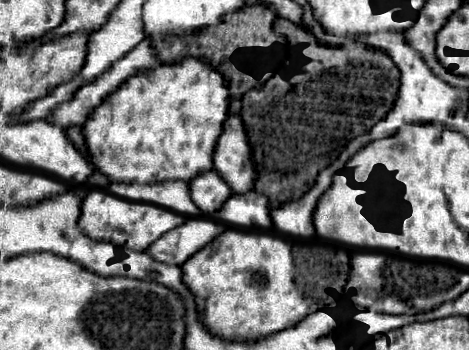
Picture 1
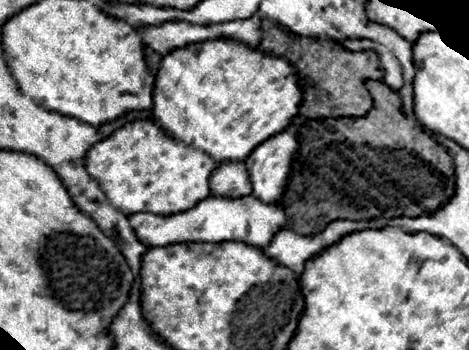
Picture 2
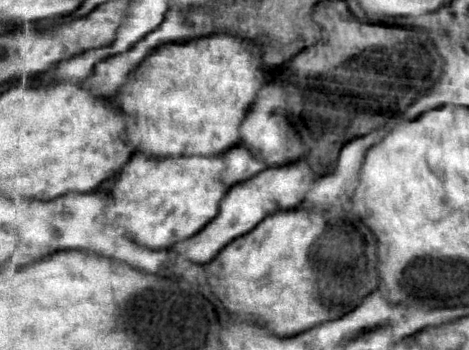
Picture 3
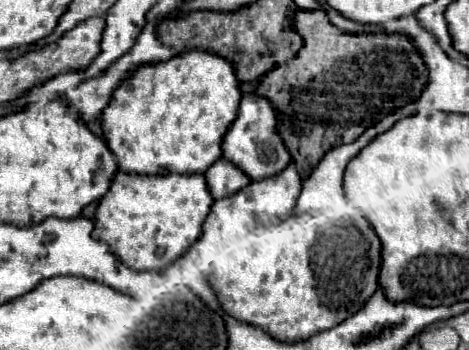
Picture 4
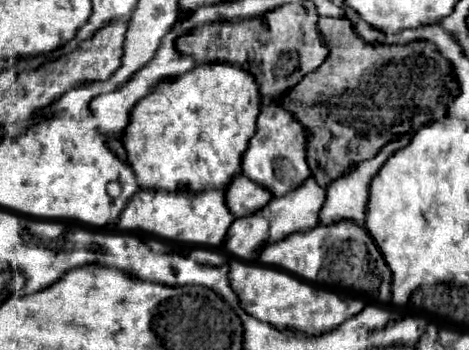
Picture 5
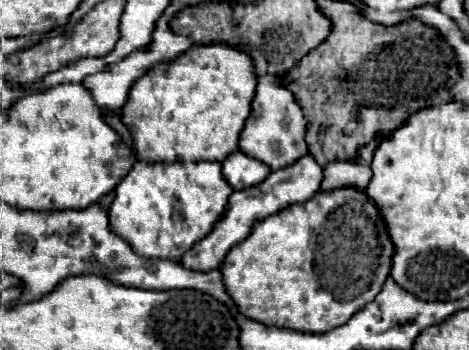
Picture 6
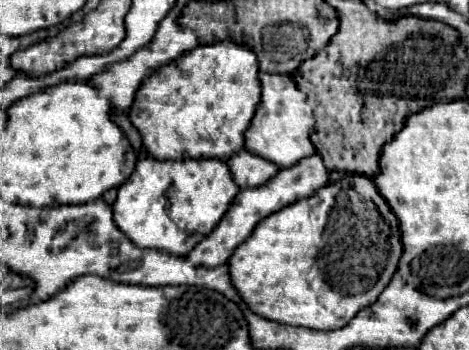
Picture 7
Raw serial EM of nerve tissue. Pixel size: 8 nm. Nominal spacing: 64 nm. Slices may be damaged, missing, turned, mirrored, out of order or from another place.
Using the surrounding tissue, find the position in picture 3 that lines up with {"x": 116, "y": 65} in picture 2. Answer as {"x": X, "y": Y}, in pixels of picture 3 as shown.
{"x": 75, "y": 130}

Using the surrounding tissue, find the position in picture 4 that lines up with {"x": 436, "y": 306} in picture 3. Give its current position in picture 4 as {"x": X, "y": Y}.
{"x": 434, "y": 306}

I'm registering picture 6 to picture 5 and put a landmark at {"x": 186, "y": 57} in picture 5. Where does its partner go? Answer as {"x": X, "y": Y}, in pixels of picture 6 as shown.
{"x": 176, "y": 40}

